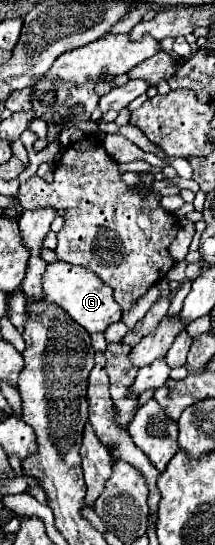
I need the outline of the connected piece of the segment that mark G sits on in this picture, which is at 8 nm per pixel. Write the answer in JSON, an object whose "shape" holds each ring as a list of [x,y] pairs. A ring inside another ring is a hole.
{"shape":[[[54,260],[46,266],[42,278],[42,298],[40,300],[26,298],[26,312],[42,314],[44,310],[48,310],[48,306],[60,306],[62,310],[66,310],[68,316],[74,318],[74,322],[78,322],[90,334],[104,332],[112,322],[118,322],[122,318],[122,310],[114,300],[112,290],[96,274],[92,274],[84,266],[74,266],[62,260]]]}

